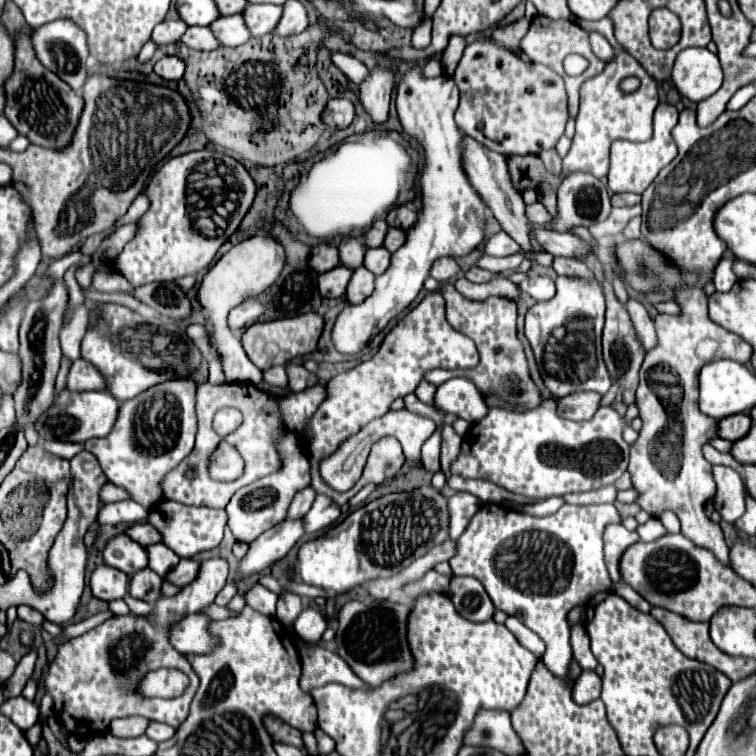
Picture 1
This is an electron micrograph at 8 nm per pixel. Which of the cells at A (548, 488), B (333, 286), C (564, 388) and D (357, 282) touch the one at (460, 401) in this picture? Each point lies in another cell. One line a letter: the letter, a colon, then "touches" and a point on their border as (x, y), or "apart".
A: touches (482, 417)
B: apart
C: apart
D: apart

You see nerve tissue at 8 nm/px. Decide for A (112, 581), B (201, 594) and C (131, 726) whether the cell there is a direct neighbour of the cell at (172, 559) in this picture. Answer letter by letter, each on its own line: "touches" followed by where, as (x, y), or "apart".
A: apart
B: apart
C: apart

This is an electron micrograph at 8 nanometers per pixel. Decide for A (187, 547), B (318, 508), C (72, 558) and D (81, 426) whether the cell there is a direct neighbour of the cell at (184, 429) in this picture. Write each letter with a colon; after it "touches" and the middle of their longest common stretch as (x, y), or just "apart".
A: touches (155, 504)
B: apart
C: touches (98, 463)
D: touches (110, 431)

